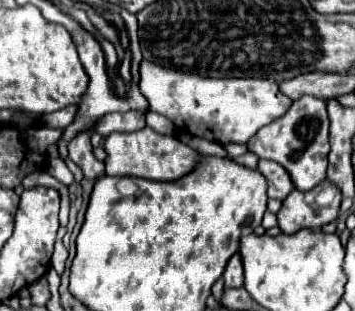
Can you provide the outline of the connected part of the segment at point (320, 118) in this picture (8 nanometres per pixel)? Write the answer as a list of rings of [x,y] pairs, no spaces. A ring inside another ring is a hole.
[[[300,96],[292,102],[288,112],[272,122],[272,126],[264,126],[258,130],[256,136],[248,140],[248,152],[256,154],[258,158],[274,160],[282,164],[296,190],[312,190],[326,178],[326,166],[328,166],[328,112],[326,112],[326,100],[314,98],[314,96]]]

